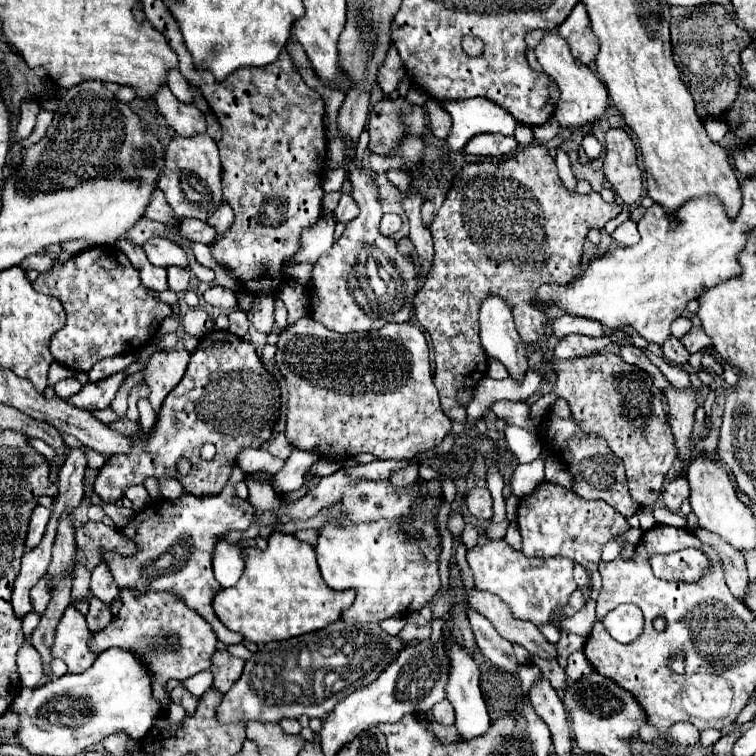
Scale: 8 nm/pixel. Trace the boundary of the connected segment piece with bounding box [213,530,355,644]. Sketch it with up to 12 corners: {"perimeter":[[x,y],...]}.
{"perimeter":[[271,532],[213,600],[249,642],[315,632],[353,604],[315,548]]}

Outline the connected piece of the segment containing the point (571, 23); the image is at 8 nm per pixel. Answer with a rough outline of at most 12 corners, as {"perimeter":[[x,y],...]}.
{"perimeter":[[585,4],[559,26],[571,54],[587,66],[599,52]]}

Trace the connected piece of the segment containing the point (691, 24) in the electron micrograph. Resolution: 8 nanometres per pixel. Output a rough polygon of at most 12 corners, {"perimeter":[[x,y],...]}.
{"perimeter":[[719,4],[671,8],[699,118],[721,116],[753,38]]}

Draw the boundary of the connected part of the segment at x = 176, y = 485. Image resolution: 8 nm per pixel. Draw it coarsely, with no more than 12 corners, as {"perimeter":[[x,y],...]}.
{"perimeter":[[159,480],[163,498],[175,500],[185,494],[181,482]]}

